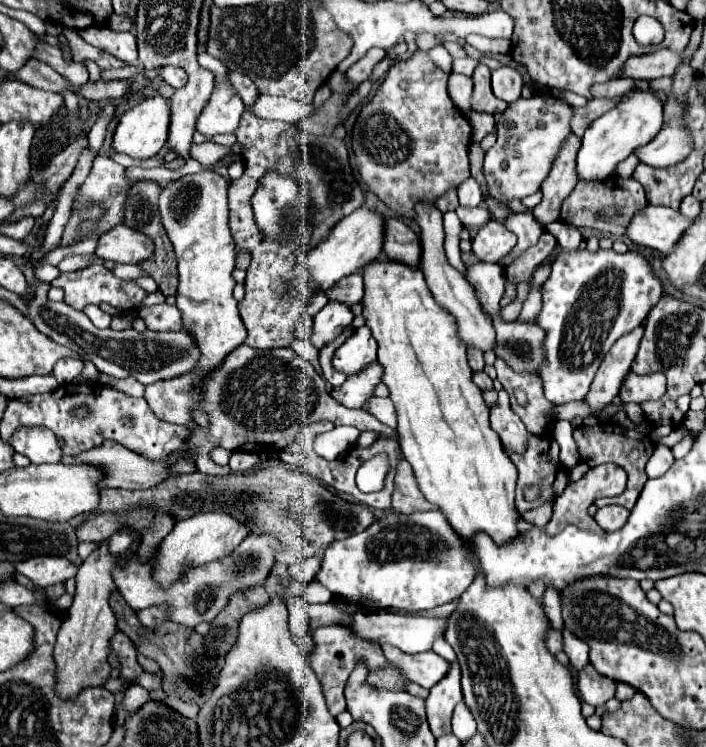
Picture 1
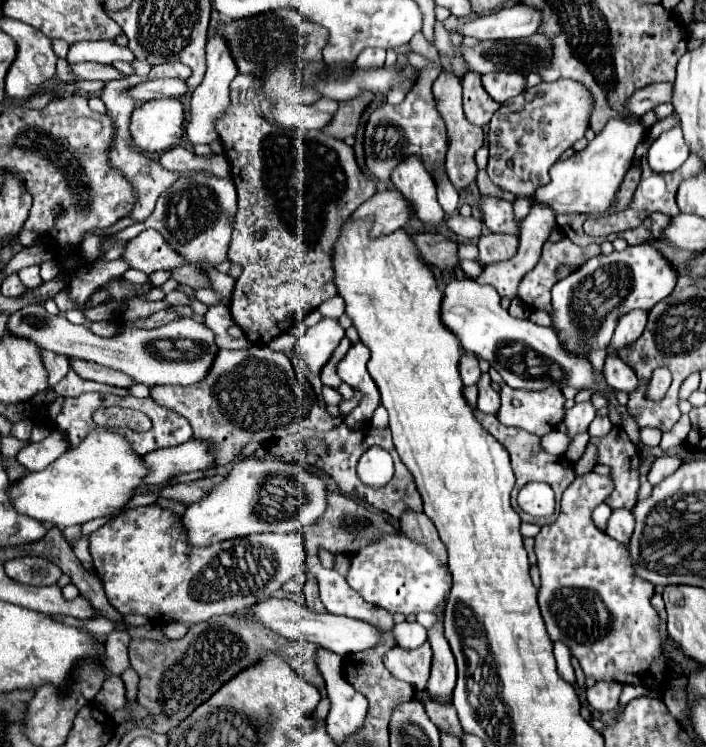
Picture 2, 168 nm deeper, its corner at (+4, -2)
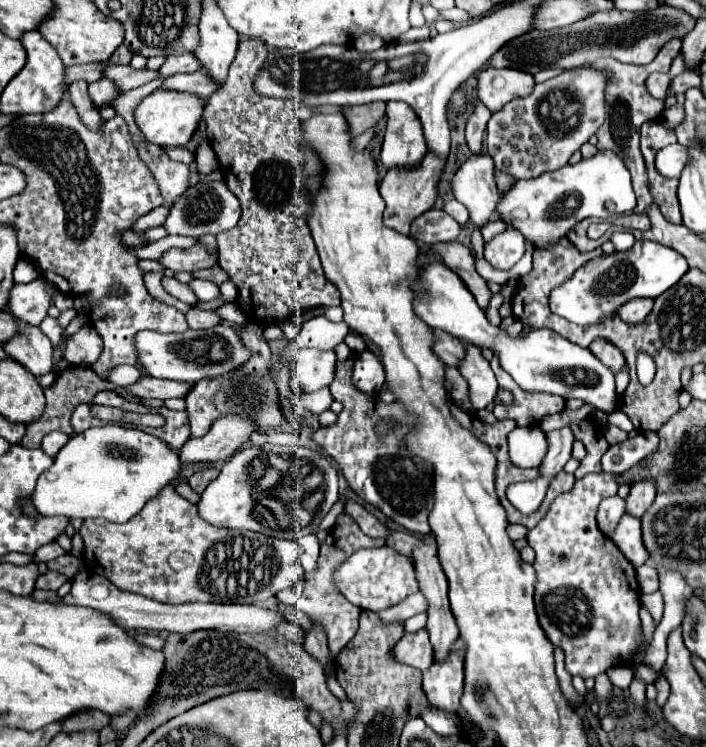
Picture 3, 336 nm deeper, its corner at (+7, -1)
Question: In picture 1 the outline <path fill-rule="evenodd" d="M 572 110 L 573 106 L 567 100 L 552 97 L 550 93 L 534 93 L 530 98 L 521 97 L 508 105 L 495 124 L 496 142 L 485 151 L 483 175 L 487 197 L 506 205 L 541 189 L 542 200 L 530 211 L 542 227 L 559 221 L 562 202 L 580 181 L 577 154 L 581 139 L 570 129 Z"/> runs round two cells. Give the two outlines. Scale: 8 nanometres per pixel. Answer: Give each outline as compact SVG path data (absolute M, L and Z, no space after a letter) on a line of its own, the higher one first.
M534 93L530 98L521 97L508 105L495 124L496 142L485 151L483 175L487 197L506 205L513 200L521 201L541 189L559 153L560 145L572 133L572 110L573 106L567 100L552 97L550 93Z
M573 133L560 145L551 170L541 185L542 200L530 210L542 227L559 221L562 202L580 181L577 178L577 154L580 148L581 139Z

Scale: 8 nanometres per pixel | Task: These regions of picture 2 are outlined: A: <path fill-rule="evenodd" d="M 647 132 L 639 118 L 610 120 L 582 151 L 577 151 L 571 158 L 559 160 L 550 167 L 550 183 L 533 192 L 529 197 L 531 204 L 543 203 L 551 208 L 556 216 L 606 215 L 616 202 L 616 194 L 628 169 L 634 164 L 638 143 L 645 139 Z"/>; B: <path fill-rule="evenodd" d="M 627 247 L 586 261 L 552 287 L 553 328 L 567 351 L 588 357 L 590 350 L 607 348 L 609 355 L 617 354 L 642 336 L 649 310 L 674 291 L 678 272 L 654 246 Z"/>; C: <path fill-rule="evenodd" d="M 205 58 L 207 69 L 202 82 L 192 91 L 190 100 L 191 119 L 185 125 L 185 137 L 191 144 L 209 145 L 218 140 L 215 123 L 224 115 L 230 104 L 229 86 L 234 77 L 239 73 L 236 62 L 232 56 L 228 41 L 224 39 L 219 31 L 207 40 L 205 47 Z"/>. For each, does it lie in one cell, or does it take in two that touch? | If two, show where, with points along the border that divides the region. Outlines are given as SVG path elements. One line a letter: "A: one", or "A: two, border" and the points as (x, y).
A: one
B: two, border (648, 311), (637, 309), (623, 315), (615, 326), (607, 347)
C: one

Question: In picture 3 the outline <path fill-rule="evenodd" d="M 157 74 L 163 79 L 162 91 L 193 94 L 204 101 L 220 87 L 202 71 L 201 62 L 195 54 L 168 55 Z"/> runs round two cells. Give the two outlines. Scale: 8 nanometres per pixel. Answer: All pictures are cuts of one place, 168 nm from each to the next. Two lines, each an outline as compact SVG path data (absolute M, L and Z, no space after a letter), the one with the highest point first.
M173 54L166 57L157 74L158 78L164 79L170 75L196 73L199 70L202 70L202 65L195 54Z
M202 70L196 73L170 75L162 80L162 91L178 91L186 94L197 95L206 101L220 84L214 83Z

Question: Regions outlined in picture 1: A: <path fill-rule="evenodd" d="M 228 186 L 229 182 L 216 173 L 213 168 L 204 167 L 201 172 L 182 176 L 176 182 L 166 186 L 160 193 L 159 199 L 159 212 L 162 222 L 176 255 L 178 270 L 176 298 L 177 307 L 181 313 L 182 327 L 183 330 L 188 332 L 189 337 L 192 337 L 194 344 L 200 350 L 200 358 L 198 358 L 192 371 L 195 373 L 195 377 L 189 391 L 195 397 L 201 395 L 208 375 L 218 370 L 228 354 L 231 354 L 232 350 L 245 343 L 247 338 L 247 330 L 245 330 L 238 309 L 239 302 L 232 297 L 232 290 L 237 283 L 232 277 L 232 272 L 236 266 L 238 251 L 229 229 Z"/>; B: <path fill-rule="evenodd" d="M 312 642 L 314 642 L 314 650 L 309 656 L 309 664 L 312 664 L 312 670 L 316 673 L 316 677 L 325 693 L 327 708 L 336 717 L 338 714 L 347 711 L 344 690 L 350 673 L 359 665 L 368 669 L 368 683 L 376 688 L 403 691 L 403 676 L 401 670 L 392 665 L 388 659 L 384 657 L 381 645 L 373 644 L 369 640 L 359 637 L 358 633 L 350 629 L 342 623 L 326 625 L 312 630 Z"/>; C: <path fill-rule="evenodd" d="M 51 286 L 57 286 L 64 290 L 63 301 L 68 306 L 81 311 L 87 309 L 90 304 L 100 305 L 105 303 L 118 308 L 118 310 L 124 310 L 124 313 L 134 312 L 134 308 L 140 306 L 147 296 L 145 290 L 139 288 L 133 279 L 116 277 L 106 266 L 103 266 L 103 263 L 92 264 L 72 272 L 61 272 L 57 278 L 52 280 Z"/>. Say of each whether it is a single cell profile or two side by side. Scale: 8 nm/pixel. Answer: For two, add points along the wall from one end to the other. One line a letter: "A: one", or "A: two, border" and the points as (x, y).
A: one
B: two, border (369, 672), (390, 668), (399, 674)
C: one

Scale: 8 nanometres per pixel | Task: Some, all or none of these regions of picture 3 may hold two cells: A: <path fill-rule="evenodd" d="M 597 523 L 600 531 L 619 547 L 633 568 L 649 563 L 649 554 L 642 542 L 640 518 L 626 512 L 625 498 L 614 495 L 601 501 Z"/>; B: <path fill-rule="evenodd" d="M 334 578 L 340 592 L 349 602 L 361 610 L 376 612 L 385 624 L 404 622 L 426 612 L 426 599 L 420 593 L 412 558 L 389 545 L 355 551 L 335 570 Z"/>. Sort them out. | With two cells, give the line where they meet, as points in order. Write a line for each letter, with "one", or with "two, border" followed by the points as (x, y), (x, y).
A: two, border (626, 512), (616, 522), (609, 537)
B: two, border (419, 592), (411, 594), (396, 605), (382, 608), (376, 612)

